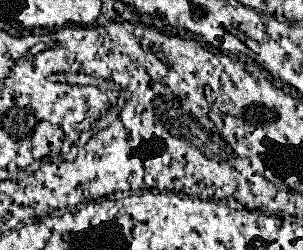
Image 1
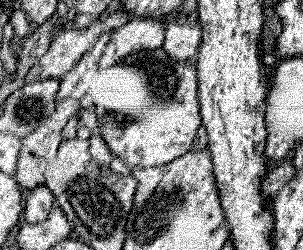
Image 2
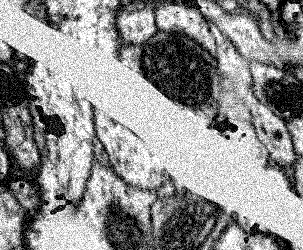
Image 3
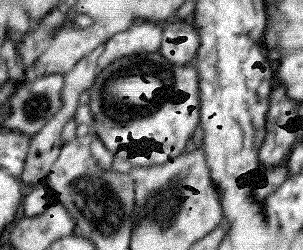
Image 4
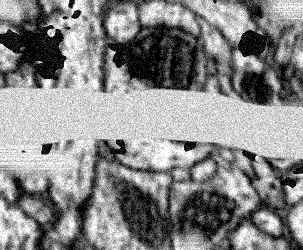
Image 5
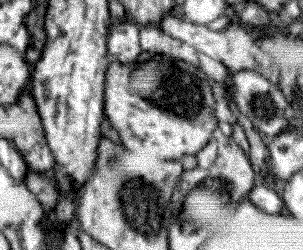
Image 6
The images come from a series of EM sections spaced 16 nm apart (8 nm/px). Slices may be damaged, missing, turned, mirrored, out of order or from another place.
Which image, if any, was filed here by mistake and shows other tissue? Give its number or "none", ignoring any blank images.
1

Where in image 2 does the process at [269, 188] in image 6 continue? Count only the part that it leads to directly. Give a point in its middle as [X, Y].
[39, 202]

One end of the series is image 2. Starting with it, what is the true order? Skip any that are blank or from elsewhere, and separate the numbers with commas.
2, 3, 4, 5, 6

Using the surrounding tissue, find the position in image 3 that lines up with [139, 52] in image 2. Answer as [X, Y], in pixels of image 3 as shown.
[179, 35]

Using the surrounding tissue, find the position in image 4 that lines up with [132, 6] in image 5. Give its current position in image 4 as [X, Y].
[169, 27]

